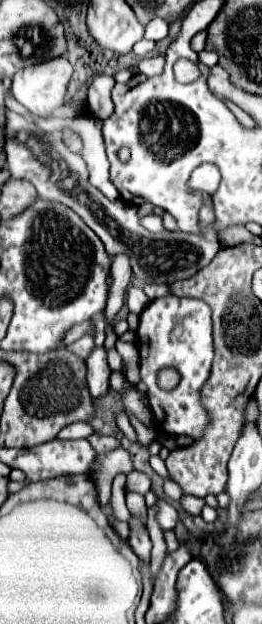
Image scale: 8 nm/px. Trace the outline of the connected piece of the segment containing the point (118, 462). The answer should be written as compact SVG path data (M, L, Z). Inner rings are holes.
M114 448L106 454L96 454L96 458L86 474L90 476L90 480L94 480L94 484L98 484L100 506L106 506L110 502L110 488L112 488L114 478L128 470L132 472L134 468L132 468L130 454L126 450Z

